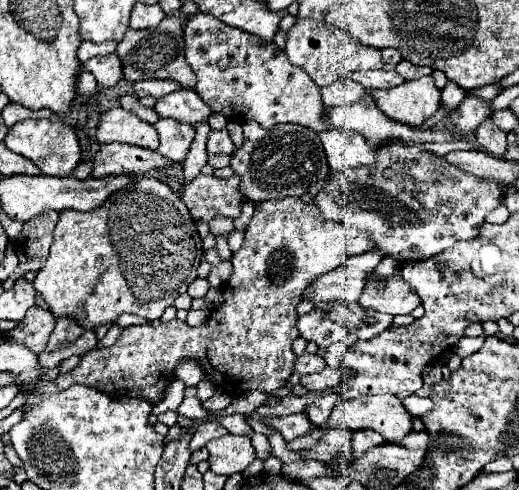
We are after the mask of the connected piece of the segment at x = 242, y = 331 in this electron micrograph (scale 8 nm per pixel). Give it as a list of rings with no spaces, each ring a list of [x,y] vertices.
[[[300,198],[258,202],[254,216],[246,228],[244,244],[238,252],[234,252],[232,258],[234,272],[228,284],[224,286],[224,302],[222,306],[212,310],[204,326],[192,328],[180,320],[162,322],[158,326],[148,326],[148,324],[128,326],[122,330],[120,338],[112,346],[90,350],[88,354],[82,356],[82,362],[74,370],[58,376],[54,380],[56,388],[66,390],[72,384],[84,384],[102,390],[106,394],[144,398],[152,404],[158,404],[162,400],[166,386],[174,380],[174,370],[178,362],[182,358],[194,358],[206,372],[206,378],[210,378],[230,396],[240,396],[248,390],[262,390],[262,392],[278,390],[282,388],[282,382],[288,380],[294,372],[296,354],[292,352],[292,342],[298,338],[296,306],[302,302],[302,292],[306,290],[306,286],[314,278],[342,266],[350,256],[364,254],[374,246],[376,242],[370,232],[334,220],[324,220],[314,204],[306,204]]]

